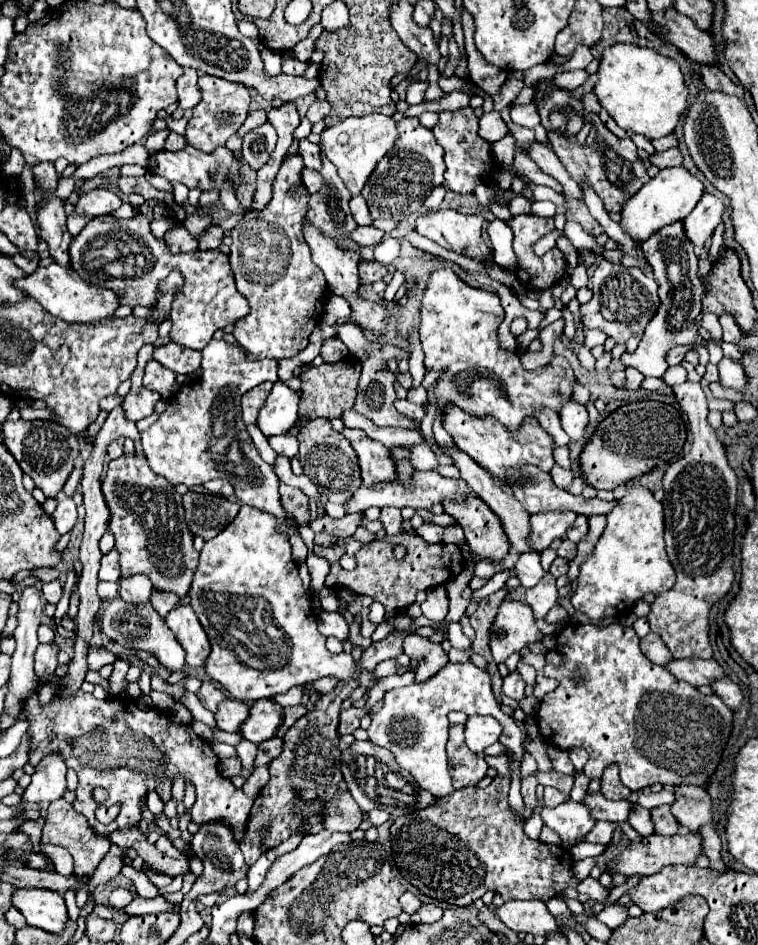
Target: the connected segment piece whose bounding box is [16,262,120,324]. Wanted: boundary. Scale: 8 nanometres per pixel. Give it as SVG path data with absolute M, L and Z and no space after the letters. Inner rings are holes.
M56 262L46 266L46 268L36 268L28 278L18 280L16 288L24 290L28 296L36 298L50 314L66 320L66 322L76 322L76 324L96 324L104 318L114 318L116 308L120 306L120 298L108 288L90 284L82 280L74 270L66 270L58 266Z

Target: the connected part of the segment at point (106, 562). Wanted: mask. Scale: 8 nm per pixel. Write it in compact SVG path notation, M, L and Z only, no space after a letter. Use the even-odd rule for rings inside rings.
M110 550L102 556L102 566L98 572L100 580L118 580L120 578L120 562L118 562L118 550Z

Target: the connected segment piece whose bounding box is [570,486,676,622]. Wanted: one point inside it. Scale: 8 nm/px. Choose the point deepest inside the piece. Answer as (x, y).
(629, 562)

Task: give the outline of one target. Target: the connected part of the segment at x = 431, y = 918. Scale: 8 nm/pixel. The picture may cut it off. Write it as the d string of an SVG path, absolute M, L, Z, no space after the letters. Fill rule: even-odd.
M422 904L418 912L412 914L412 924L432 924L442 918L442 908L436 904Z

